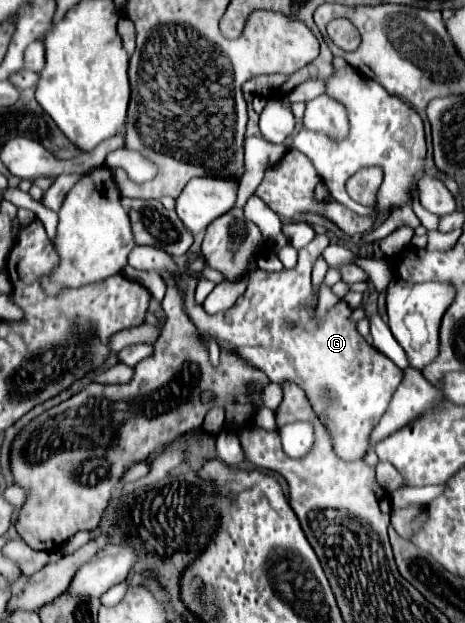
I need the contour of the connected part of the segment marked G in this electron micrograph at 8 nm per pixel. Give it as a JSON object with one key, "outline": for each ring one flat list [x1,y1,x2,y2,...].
{"outline":[[316,234,310,244,299,250,298,266,282,272,250,272,244,296,240,296,226,314,214,316,206,314,192,298,198,280,184,274,184,270,166,252,160,252,160,248,134,246,128,264,136,270,160,270,162,274,170,272,182,276,182,288,186,292,184,310,204,340,214,334,220,348,238,352,248,364,260,368,270,382,296,382,308,396,308,402,326,432,332,436,334,452,342,460,352,462,362,460,370,450,370,432,386,412,404,372,360,336,356,322,350,320,352,308,344,300,334,304,324,318,316,316,314,300,318,300,318,292,312,286,311,273,328,244,330,238,326,234]]}

